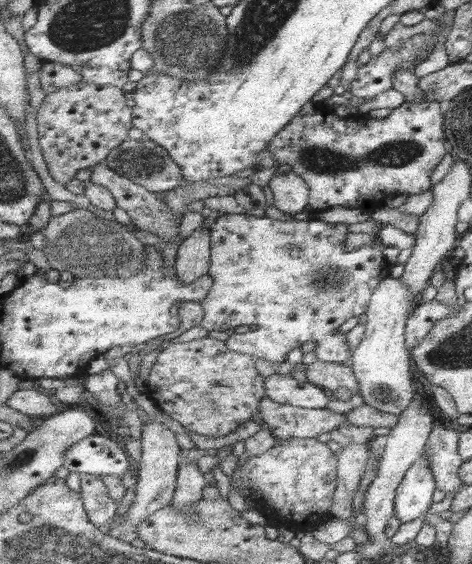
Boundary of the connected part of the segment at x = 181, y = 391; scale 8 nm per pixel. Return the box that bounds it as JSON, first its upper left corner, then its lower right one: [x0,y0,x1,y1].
[145,336,267,437]

